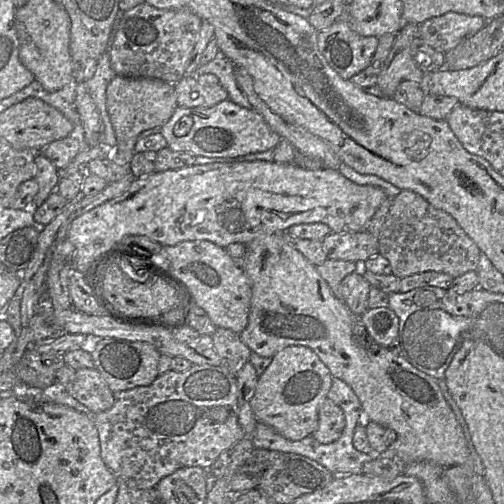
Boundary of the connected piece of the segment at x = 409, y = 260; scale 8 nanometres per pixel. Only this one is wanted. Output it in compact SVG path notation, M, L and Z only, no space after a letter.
M402 190L392 199L378 242L379 255L389 261L391 274L400 279L427 271L443 272L455 278L476 271L481 254L475 242L450 214L433 207L411 190Z

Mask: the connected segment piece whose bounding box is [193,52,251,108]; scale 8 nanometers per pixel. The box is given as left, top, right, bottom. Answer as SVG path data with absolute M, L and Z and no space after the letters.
M218 52L215 58L207 64L199 65L194 71L193 77L197 78L202 74L215 75L219 80L219 85L227 91L229 100L241 107L251 108L237 84L235 66L222 52Z

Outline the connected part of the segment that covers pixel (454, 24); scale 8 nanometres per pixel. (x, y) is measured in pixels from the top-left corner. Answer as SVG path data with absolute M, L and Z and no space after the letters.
M447 12L418 25L418 36L436 51L445 53L474 35L486 23L481 16Z

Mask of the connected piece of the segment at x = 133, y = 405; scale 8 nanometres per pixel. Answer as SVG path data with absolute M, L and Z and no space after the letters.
M192 364L185 372L170 370L158 375L149 386L114 393L112 408L91 417L98 431L103 462L118 479L143 490L155 488L162 478L180 468L209 470L222 452L230 451L243 437L238 423L236 374L221 365Z

